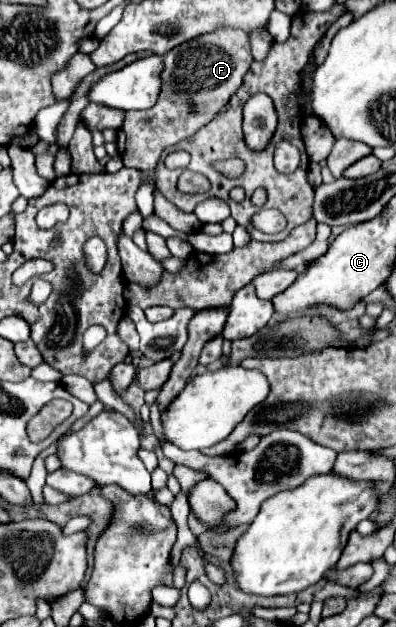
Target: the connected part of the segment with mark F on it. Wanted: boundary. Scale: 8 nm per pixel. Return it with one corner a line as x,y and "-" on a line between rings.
220,28
218,32
212,32
210,36
202,36
198,40
190,40
186,44
180,44
174,48
170,54
164,56
164,84
162,84
162,94
158,98
158,104
150,110
136,110
136,112
126,112
126,120
120,128
120,142
118,150
124,160
124,166
132,166
142,172
142,186
135,195
138,211
143,217
153,213
154,207
154,172
160,160
160,154
164,148
178,144
180,140
186,140
194,136
202,126
206,126
214,116
228,104
230,96
236,94
236,90
242,86
242,78
248,72
252,64
250,56
250,46
246,44
248,36
242,30
230,30
230,28

